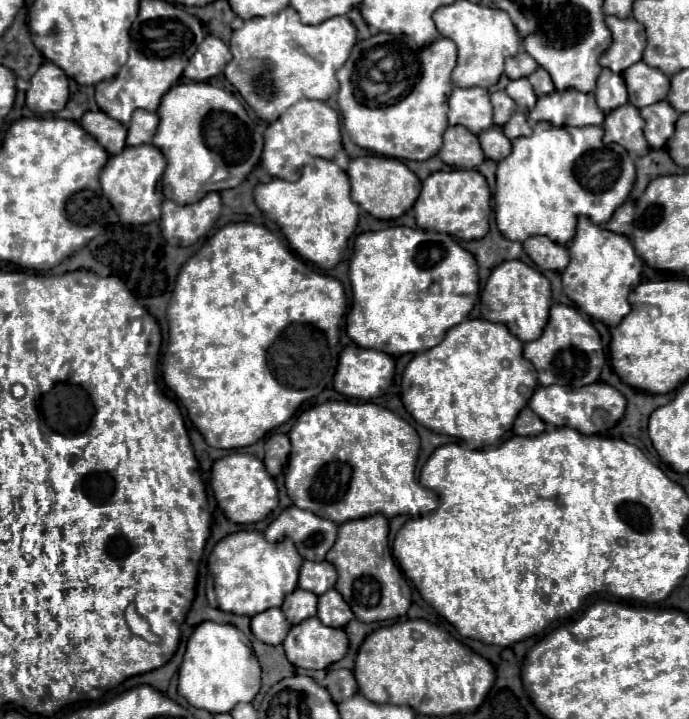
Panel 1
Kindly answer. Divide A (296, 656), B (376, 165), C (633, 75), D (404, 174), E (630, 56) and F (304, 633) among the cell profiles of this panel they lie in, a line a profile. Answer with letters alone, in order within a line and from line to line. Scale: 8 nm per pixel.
A F
B D
C
E

